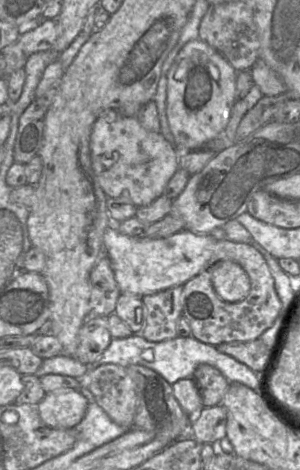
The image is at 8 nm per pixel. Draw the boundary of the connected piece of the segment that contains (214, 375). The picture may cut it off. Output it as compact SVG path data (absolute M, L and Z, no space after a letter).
M201 364L196 368L193 380L198 386L204 408L220 405L230 386L228 379L208 364Z

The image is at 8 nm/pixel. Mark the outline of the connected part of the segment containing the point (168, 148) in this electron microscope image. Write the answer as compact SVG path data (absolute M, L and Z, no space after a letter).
M106 110L95 121L90 137L92 168L107 198L144 207L164 195L165 188L179 169L179 153L159 132L146 130L137 117Z

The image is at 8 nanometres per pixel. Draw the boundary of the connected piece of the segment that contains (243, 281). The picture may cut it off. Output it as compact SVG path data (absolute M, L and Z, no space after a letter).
M222 260L212 266L212 285L217 296L227 303L243 301L251 288L246 271L231 260Z

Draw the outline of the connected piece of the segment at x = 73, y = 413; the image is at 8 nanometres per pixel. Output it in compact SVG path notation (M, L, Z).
M63 390L46 393L37 410L44 424L56 429L73 429L84 418L88 408L88 393Z

